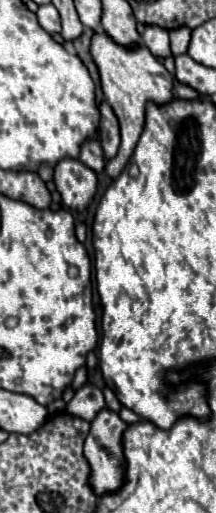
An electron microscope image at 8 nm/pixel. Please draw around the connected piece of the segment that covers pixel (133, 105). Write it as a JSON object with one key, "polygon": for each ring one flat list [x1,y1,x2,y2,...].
{"polygon":[[96,32,92,36,92,46,90,46,92,58,98,66,100,72,100,80,102,80,102,90,104,96,108,100,108,104,112,106,114,114,120,120,120,132,122,132,122,144,118,148,118,154,106,164,106,174,116,178,120,176,120,172,126,168,130,156,134,154,134,146,142,134,144,128,144,118,146,118,146,104,154,102,158,106,164,106,168,102,174,100,174,78,172,74,150,54,150,50,146,46,138,46,138,48,124,48,118,46,110,36]]}

